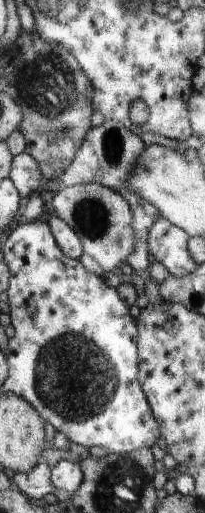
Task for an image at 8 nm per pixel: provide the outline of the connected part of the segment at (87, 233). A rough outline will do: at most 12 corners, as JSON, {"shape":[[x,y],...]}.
{"shape":[[97,183],[64,187],[55,216],[105,273],[134,255],[134,211]]}

